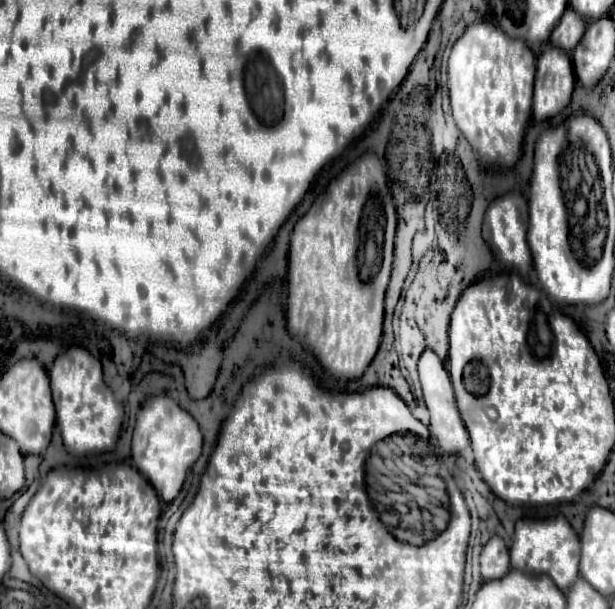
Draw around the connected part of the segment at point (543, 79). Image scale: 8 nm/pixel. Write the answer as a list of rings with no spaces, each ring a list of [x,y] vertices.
[[[546,47],[538,59],[534,83],[534,119],[546,121],[568,107],[574,91],[574,71],[568,53]]]

